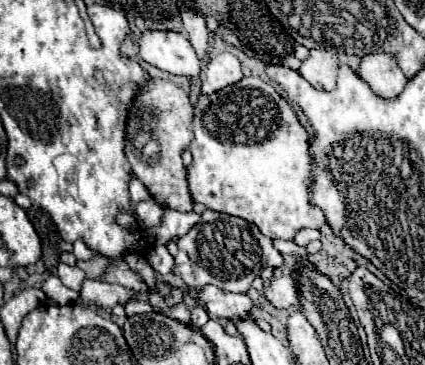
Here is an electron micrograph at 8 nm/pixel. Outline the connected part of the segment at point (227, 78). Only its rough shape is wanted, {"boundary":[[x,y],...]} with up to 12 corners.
{"boundary":[[217,54],[201,72],[201,92],[213,94],[243,78],[239,60]]}

